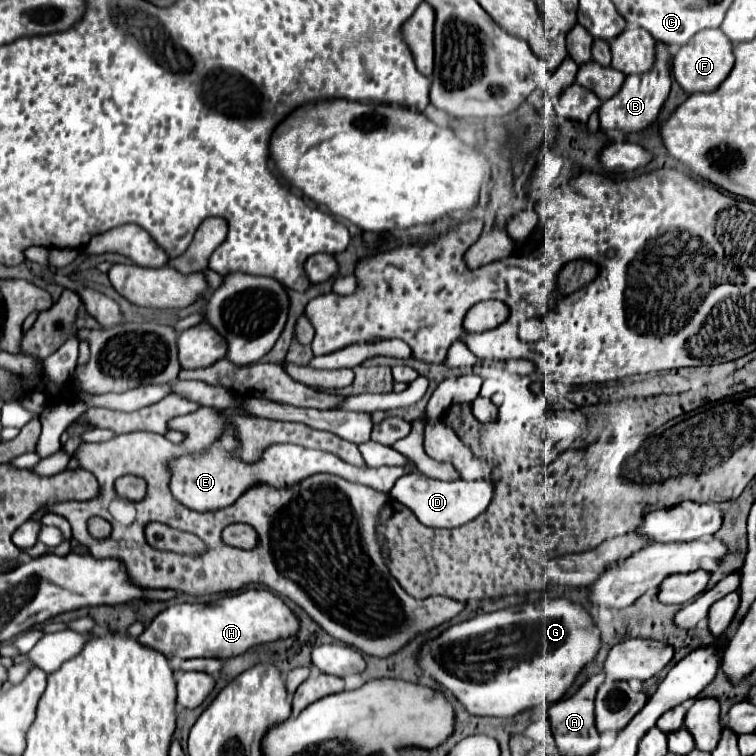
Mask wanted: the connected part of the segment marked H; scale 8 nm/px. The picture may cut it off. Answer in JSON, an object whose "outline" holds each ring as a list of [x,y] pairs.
{"outline":[[[247,589],[225,595],[215,603],[181,603],[161,611],[153,623],[137,637],[145,647],[163,653],[167,659],[217,657],[229,659],[243,655],[247,649],[299,633],[297,615],[283,603],[281,597],[267,589]]]}

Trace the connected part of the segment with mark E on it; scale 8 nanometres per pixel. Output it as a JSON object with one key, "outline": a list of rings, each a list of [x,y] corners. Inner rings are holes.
{"outline":[[[229,427],[227,433],[217,443],[213,443],[213,447],[209,447],[203,455],[181,457],[181,459],[173,461],[171,463],[171,473],[173,473],[171,491],[173,491],[173,495],[183,505],[187,505],[195,511],[213,511],[213,509],[227,507],[227,505],[235,503],[239,499],[239,495],[247,491],[247,487],[257,485],[257,483],[269,483],[273,487],[289,487],[295,481],[303,481],[315,473],[333,473],[333,475],[339,475],[343,479],[363,483],[379,493],[389,493],[391,487],[395,485],[395,481],[403,473],[413,471],[413,467],[379,467],[379,469],[363,467],[363,469],[359,469],[359,467],[353,467],[353,465],[341,461],[333,453],[309,451],[301,445],[271,445],[271,449],[265,449],[259,463],[249,465],[249,463],[243,463],[231,455],[235,449],[237,449],[237,439],[233,433],[233,427]]]}

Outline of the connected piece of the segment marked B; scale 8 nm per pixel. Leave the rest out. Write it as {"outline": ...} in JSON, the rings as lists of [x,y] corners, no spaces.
{"outline":[[[657,43],[655,69],[651,69],[651,73],[645,73],[645,75],[627,77],[621,91],[601,105],[601,109],[599,109],[601,131],[607,133],[607,131],[615,129],[615,131],[621,131],[621,135],[629,135],[629,133],[639,133],[639,131],[647,129],[649,125],[653,125],[669,95],[669,87],[671,87],[669,75],[671,75],[669,73],[669,51],[665,49],[665,45]]]}

